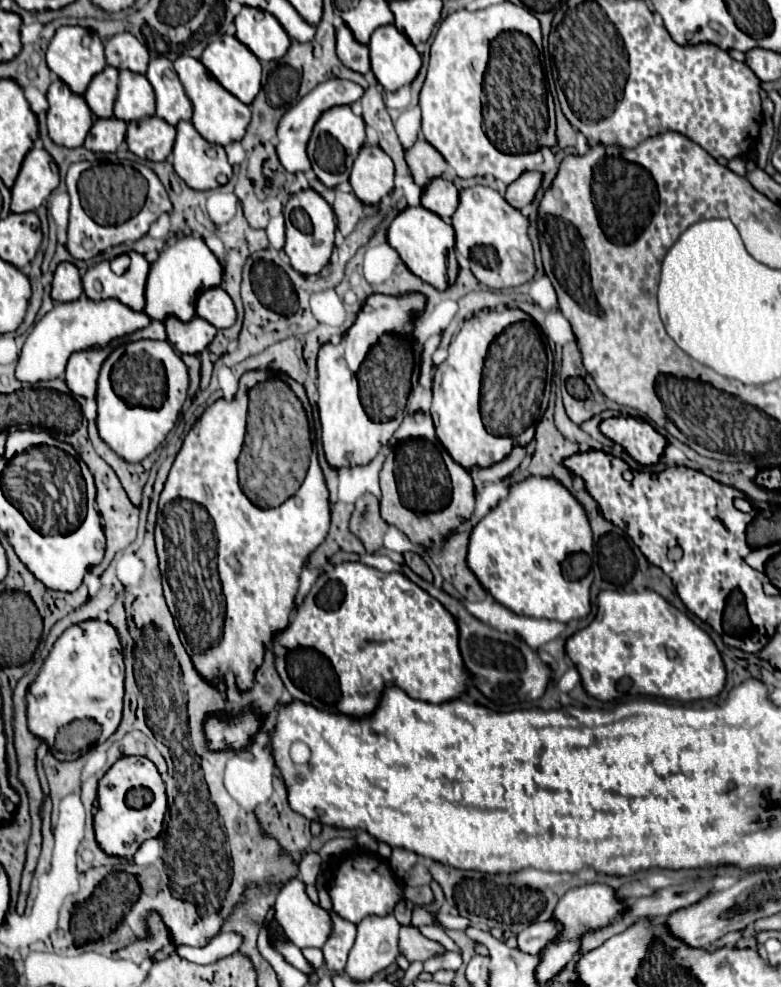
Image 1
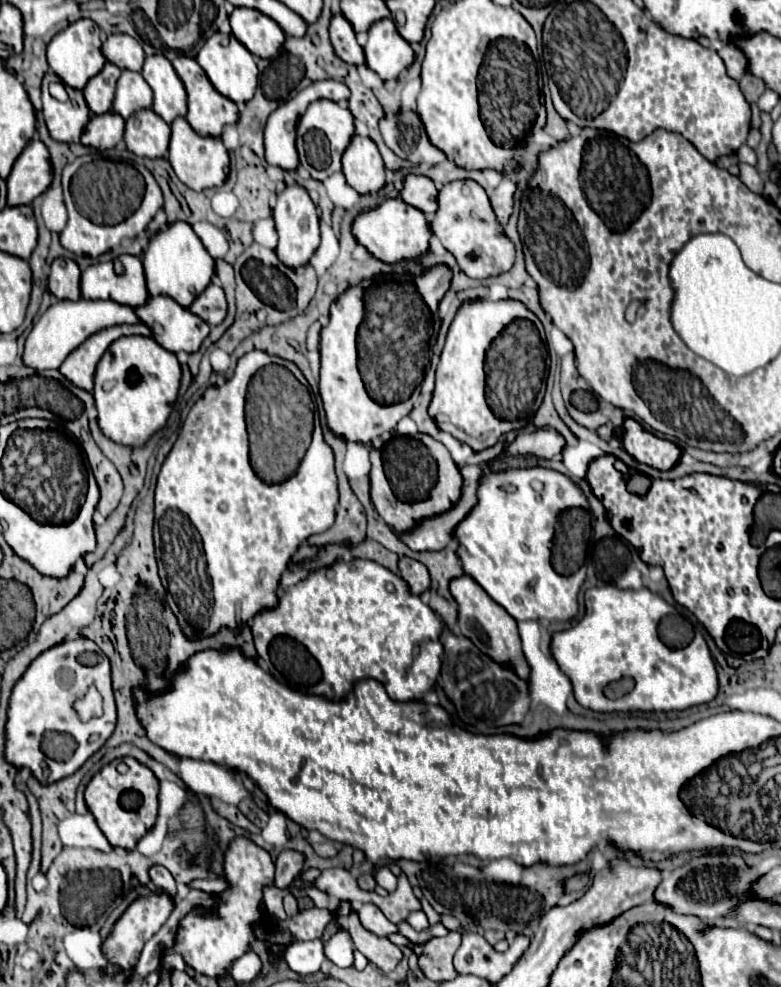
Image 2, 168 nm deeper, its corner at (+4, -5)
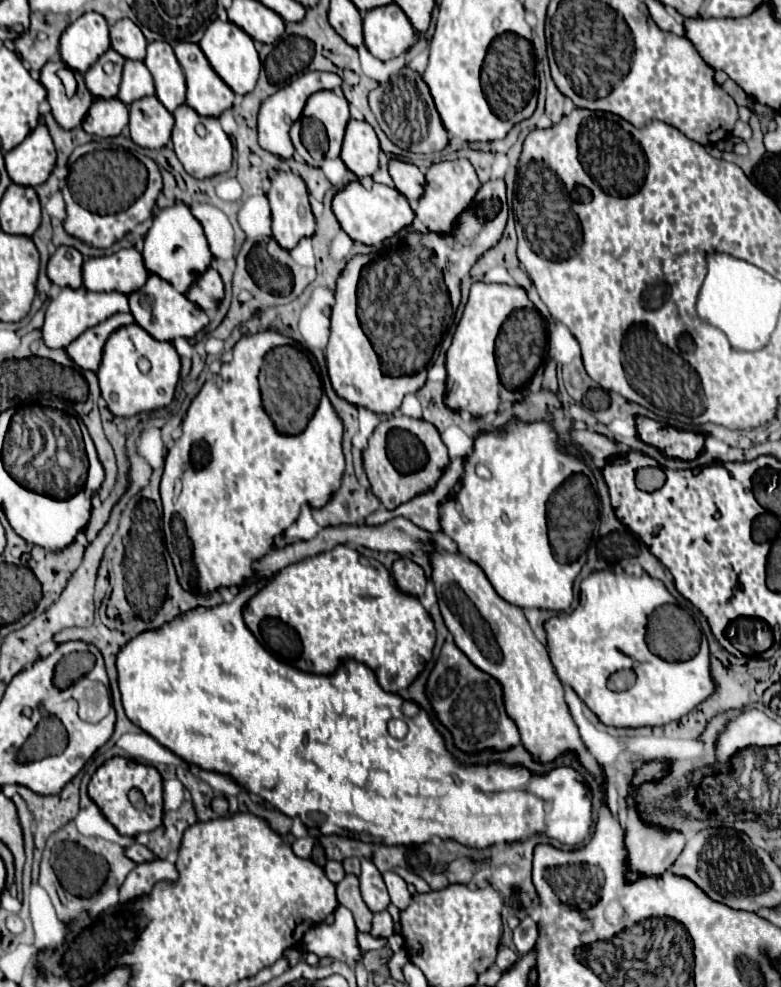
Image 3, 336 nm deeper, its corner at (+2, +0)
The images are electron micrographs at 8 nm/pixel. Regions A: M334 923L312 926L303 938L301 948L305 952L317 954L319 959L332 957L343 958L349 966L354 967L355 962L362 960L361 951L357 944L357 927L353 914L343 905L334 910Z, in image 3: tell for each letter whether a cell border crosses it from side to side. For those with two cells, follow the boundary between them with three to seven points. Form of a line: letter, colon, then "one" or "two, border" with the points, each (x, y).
A: one

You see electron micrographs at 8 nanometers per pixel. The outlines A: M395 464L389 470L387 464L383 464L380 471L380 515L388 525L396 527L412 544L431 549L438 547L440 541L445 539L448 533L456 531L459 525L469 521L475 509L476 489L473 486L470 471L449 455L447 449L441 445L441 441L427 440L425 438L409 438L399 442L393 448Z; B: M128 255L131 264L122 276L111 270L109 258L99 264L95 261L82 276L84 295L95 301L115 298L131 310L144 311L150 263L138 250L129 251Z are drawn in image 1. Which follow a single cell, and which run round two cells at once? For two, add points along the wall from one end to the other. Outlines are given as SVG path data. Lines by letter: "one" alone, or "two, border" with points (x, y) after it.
A: one
B: one

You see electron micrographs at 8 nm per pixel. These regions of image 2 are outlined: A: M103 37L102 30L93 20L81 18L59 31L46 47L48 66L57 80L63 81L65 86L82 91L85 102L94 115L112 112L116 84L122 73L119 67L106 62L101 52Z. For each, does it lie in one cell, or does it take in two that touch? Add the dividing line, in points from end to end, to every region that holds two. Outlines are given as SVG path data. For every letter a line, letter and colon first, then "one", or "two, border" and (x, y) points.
A: two, border (106, 62), (102, 69), (82, 90)

